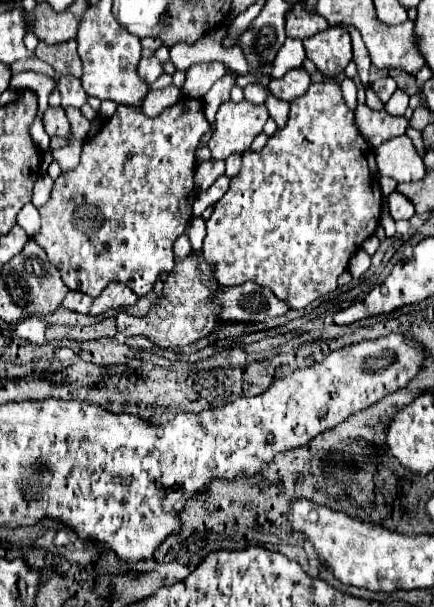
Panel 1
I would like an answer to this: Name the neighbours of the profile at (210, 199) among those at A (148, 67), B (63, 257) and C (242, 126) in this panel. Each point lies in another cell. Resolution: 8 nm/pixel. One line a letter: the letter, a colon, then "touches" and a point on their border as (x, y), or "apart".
A: apart
B: touches (192, 203)
C: apart

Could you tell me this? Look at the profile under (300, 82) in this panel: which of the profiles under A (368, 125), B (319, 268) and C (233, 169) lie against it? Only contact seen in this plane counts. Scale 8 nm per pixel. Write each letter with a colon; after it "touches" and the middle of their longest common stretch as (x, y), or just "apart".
A: apart
B: touches (302, 95)
C: apart

